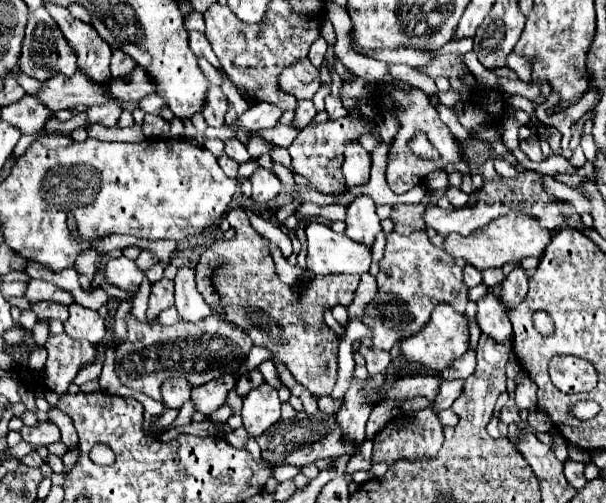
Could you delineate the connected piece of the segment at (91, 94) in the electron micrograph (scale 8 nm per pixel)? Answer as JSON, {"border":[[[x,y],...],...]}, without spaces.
{"border":[[[78,71],[72,77],[54,75],[42,87],[34,97],[46,105],[52,113],[68,107],[92,107],[108,101],[108,91],[104,91],[102,85],[92,83],[82,71]]]}

